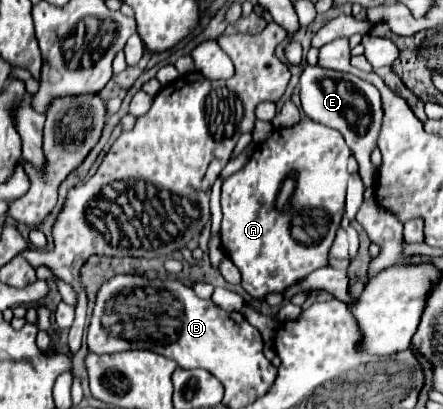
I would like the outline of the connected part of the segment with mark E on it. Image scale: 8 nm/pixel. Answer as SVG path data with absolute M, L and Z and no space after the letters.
M306 66L300 76L300 100L302 110L308 118L328 128L334 128L344 136L346 144L354 152L354 158L358 160L360 178L364 180L366 186L372 186L376 168L370 162L370 152L376 146L378 130L382 124L380 92L372 84L356 78L354 74L326 70L322 66Z

